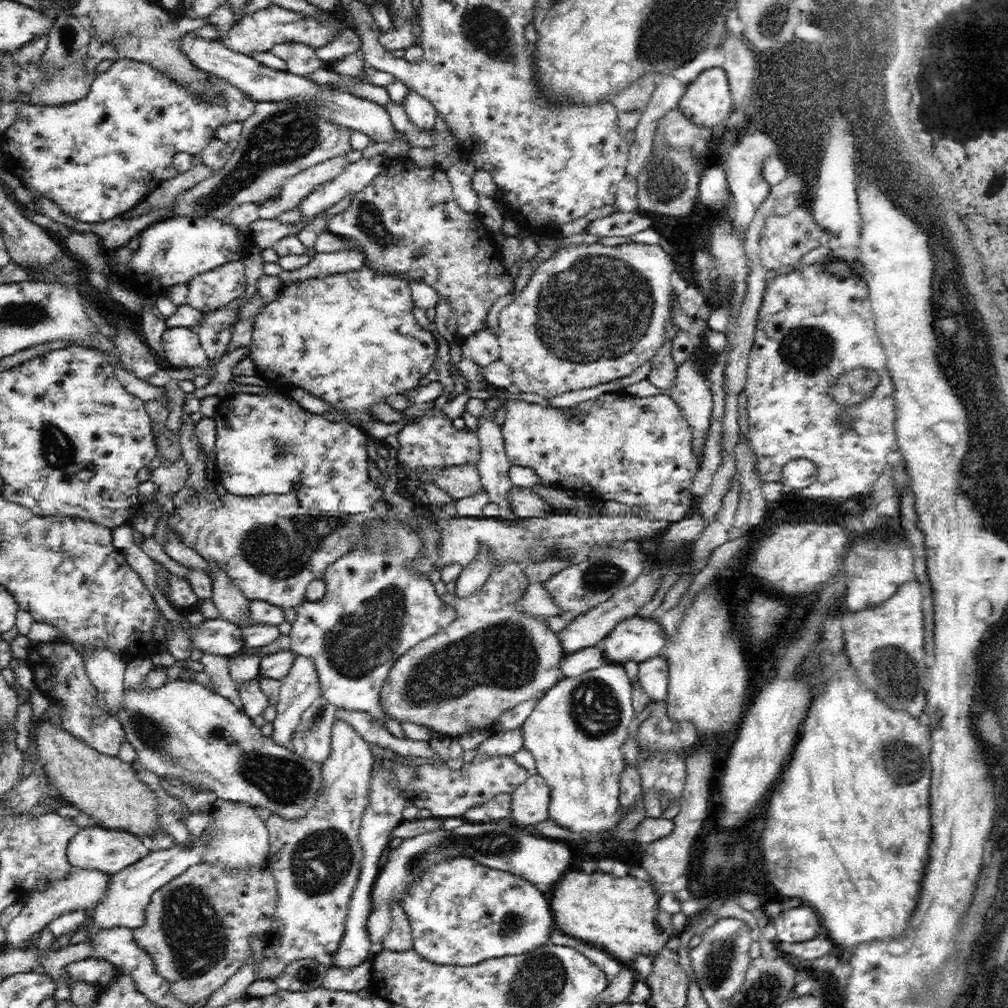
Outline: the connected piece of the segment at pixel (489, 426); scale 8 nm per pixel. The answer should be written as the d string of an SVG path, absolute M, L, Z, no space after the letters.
M490 417L482 419L477 429L482 454L481 463L477 466L484 491L489 501L498 505L498 520L512 525L522 523L522 518L516 516L510 496L514 490L510 468L512 463L507 457L505 442L501 428Z

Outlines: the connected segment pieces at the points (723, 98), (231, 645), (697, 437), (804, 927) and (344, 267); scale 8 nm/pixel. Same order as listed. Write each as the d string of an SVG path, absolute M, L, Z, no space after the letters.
M722 67L706 69L688 85L688 92L680 99L679 107L688 118L693 118L703 126L718 126L725 123L735 113L734 97L727 72Z
M220 616L215 620L207 620L200 628L189 627L189 630L192 634L194 646L206 653L232 657L246 651L246 638L244 637L244 633L242 633L242 628L232 622L223 620Z
M690 360L677 367L676 378L672 386L668 386L666 390L648 384L642 384L626 387L624 393L634 395L635 397L649 397L659 395L660 393L670 395L670 398L678 405L682 416L690 425L692 432L694 432L694 442L698 444L698 452L700 452L700 448L704 446L706 435L713 421L712 406L714 406L714 400L712 399L712 390L709 387L708 380L698 375Z
M802 904L776 915L774 920L777 937L783 942L806 942L823 933L821 920L812 908Z
M342 248L336 252L319 252L310 259L310 262L302 268L296 270L285 270L281 274L281 279L285 284L304 280L310 276L318 274L332 274L332 272L348 272L356 270L365 264L365 256L360 249L350 250Z

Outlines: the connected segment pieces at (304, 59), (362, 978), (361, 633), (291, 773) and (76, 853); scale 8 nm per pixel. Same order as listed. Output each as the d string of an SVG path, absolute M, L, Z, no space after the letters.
M278 44L269 52L285 60L287 71L296 75L307 77L322 66L322 60L315 56L315 49L306 44Z
M372 961L352 970L329 970L323 986L334 991L356 992L370 986Z
M387 504L384 514L376 518L368 517L359 525L358 538L352 548L330 564L322 576L326 583L324 596L317 601L305 599L297 606L289 635L291 650L314 663L322 696L330 704L348 712L368 712L370 718L384 728L391 716L383 707L381 692L392 667L418 643L449 628L455 622L457 613L454 605L446 603L436 594L436 588L428 577L430 573L422 570L422 560L430 556L425 533L406 526L391 507Z
M181 680L167 683L164 688L153 691L136 691L136 687L126 691L126 708L117 715L120 716L121 721L125 725L128 742L130 742L132 748L136 750L135 761L138 762L138 764L142 764L148 771L156 773L158 777L181 777L188 784L205 784L218 793L220 800L237 800L238 802L244 802L254 808L266 808L266 810L270 810L271 815L280 817L282 821L301 821L316 807L326 783L323 767L317 762L298 756L292 748L278 744L272 737L265 738L261 728L254 725L252 718L249 717L243 709L236 708L232 702L224 698L221 694L214 693L214 691L210 691L196 682L188 683Z
M86 827L69 844L69 863L80 868L97 868L106 874L117 875L126 867L132 867L139 860L145 859L151 851L147 841L137 834L124 829Z

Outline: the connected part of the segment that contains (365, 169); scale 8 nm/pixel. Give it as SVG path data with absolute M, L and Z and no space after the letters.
M380 154L372 160L360 159L350 163L342 172L332 176L330 180L316 184L314 190L306 195L299 208L305 219L330 212L334 206L352 200L370 186L372 179L382 171L384 159Z

